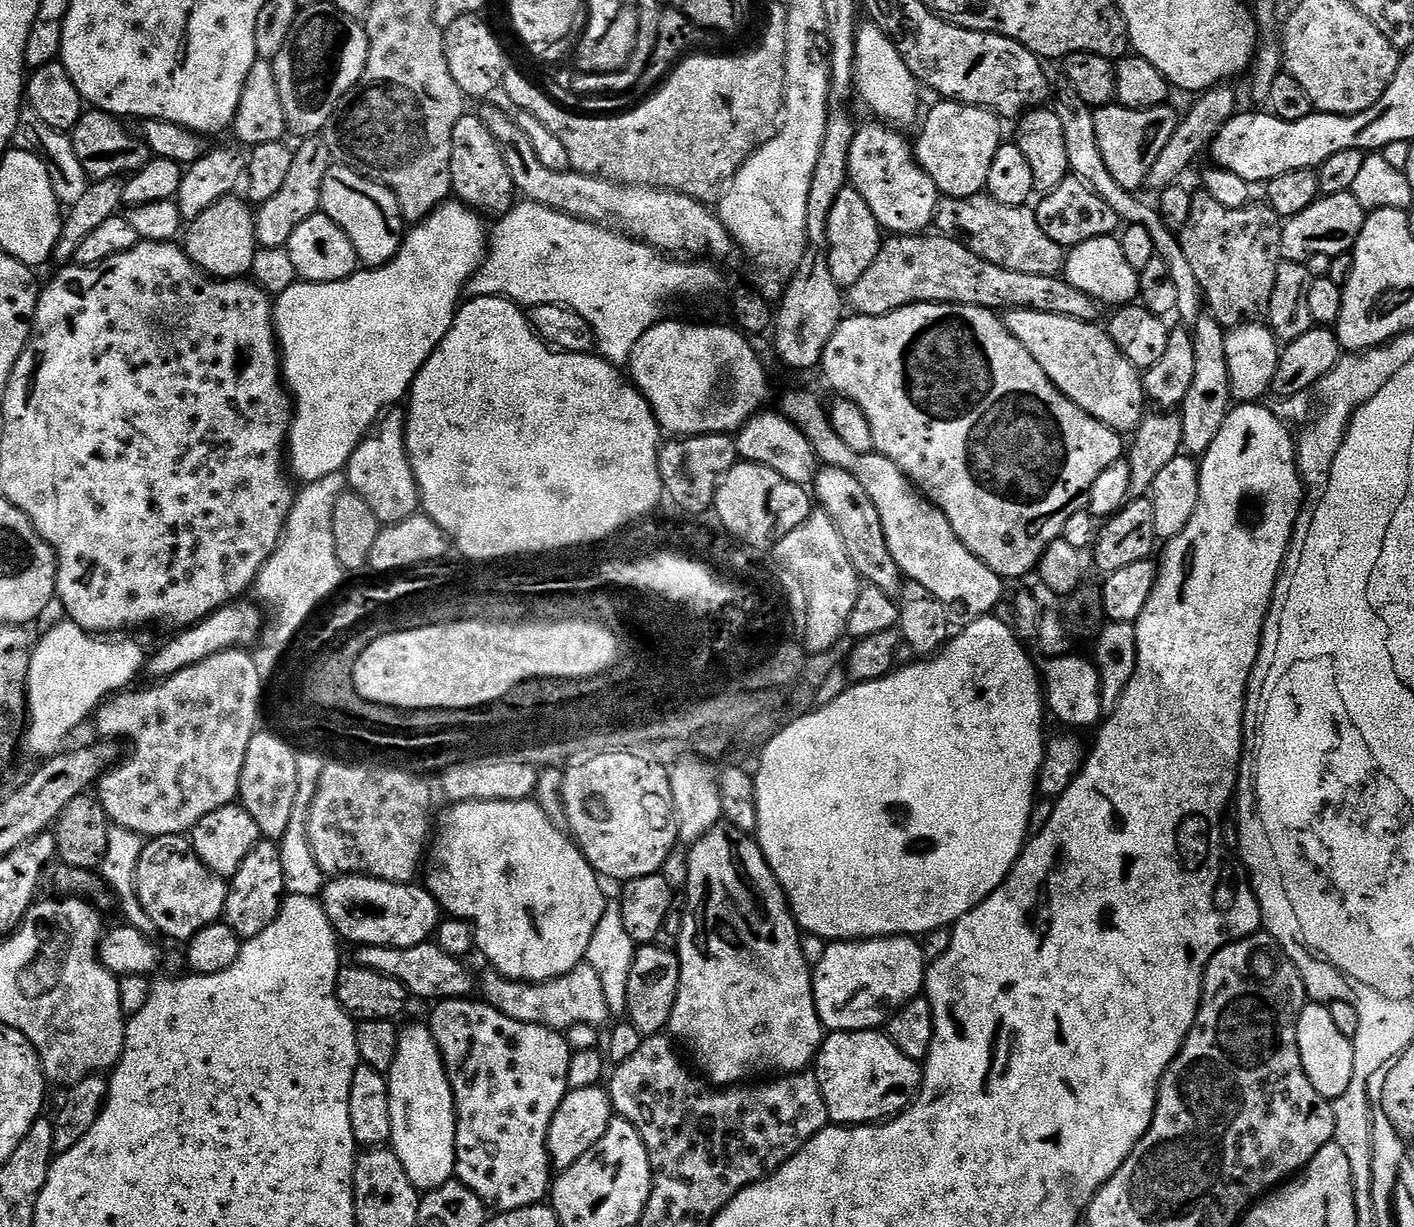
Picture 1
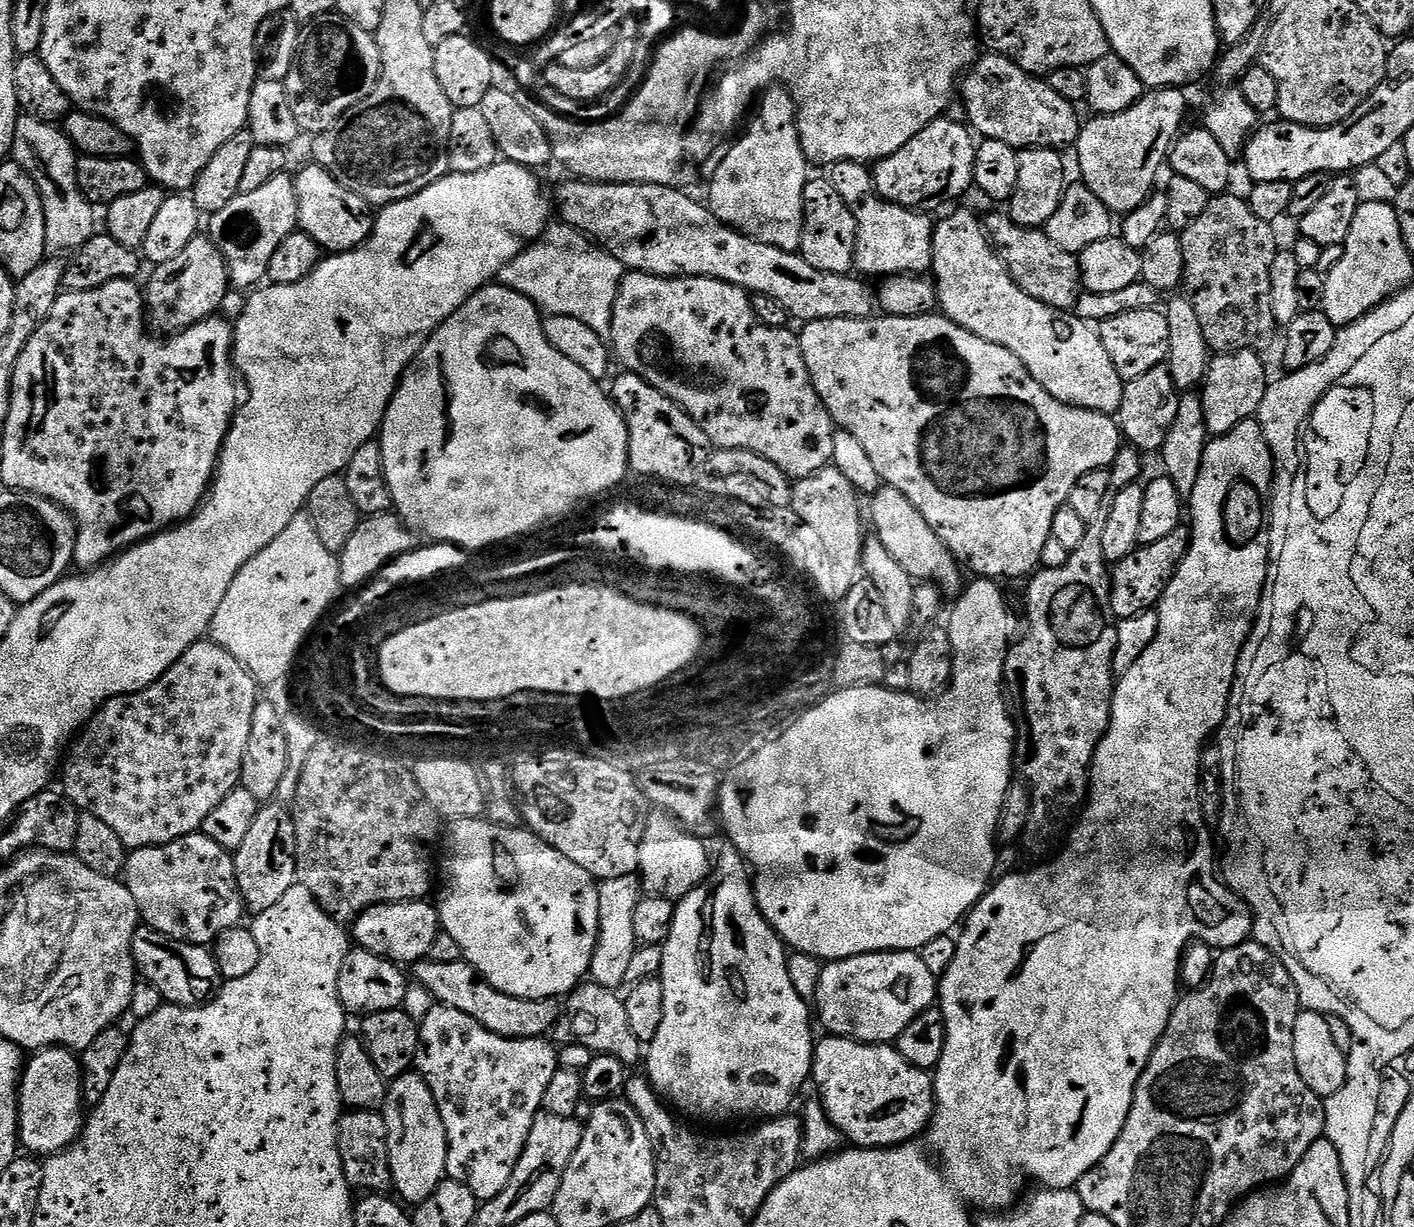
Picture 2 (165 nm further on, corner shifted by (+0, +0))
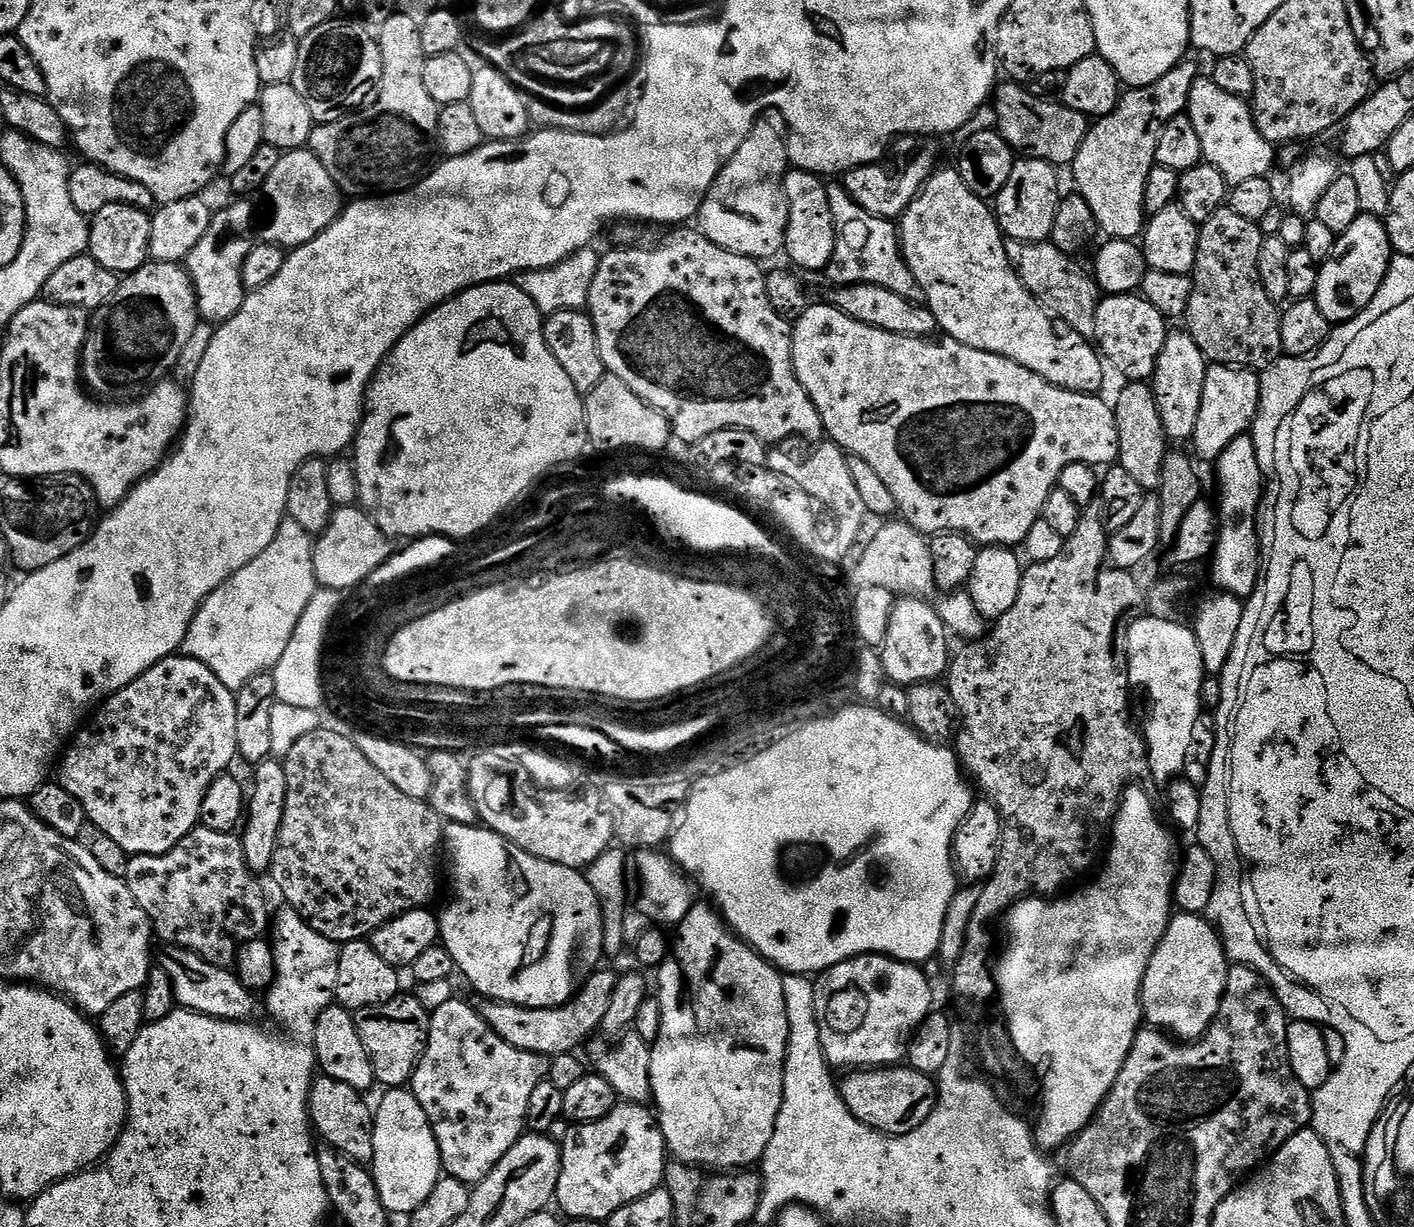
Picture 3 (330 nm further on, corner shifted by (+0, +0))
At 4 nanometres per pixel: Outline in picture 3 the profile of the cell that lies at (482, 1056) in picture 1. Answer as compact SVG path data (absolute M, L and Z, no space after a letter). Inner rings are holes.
M448 1000L431 1009L430 1034L426 1050L412 1075L410 1090L422 1102L426 1118L430 1118L434 1138L440 1147L440 1167L447 1175L475 1186L485 1180L510 1154L510 1150L526 1132L526 1106L530 1094L548 1078L549 1057L530 1054L510 1046L480 1017L479 1011L464 1000Z

